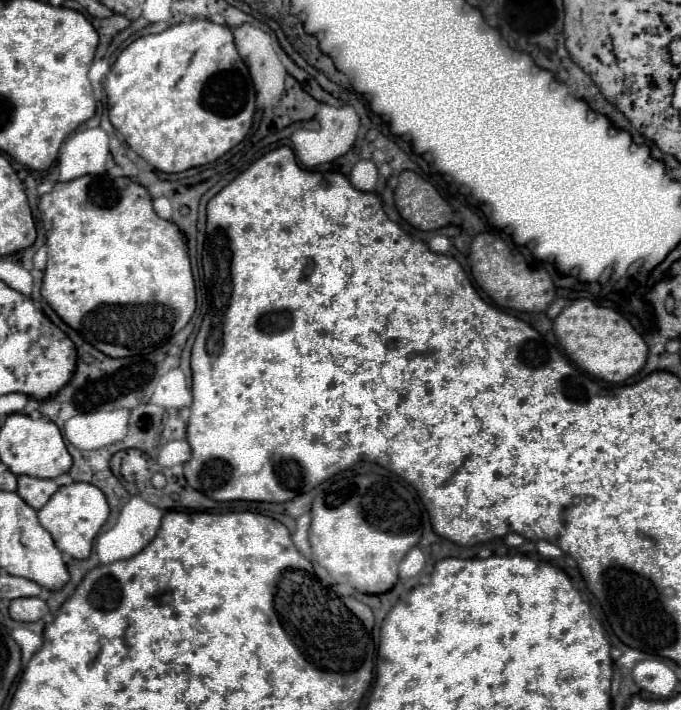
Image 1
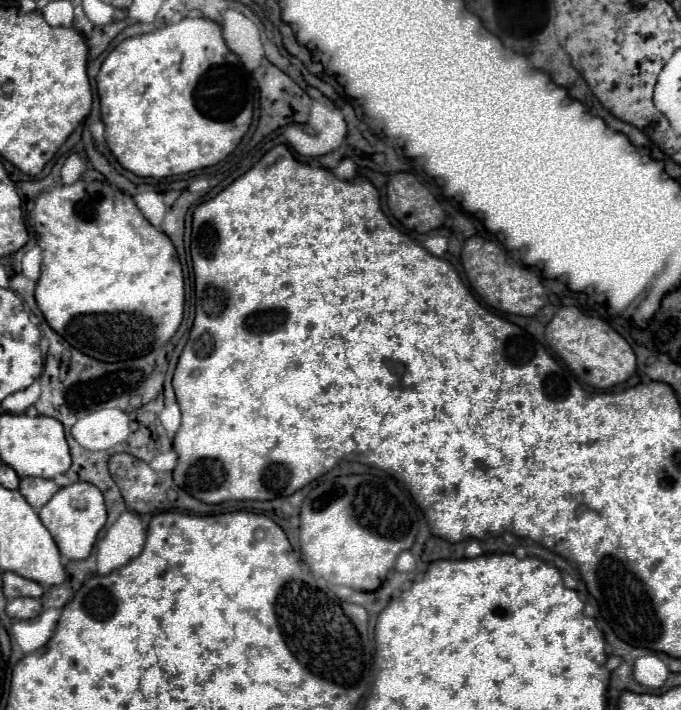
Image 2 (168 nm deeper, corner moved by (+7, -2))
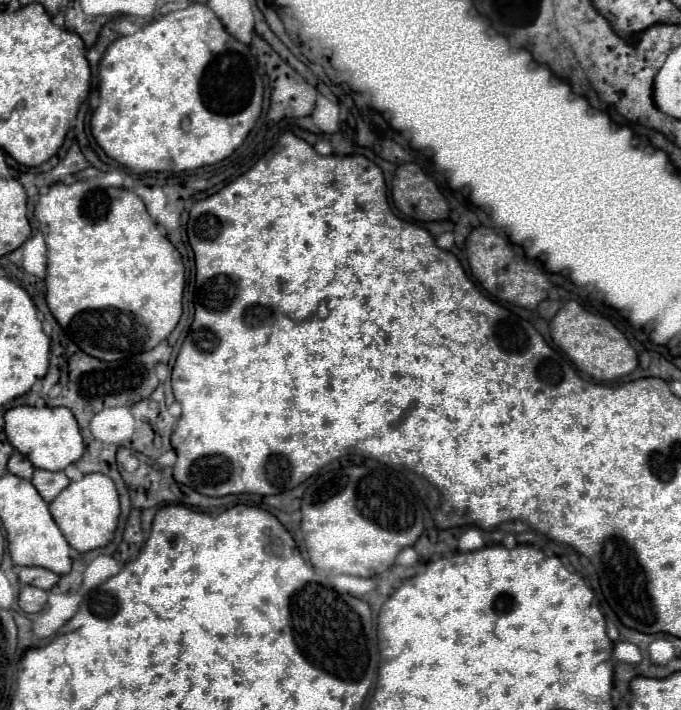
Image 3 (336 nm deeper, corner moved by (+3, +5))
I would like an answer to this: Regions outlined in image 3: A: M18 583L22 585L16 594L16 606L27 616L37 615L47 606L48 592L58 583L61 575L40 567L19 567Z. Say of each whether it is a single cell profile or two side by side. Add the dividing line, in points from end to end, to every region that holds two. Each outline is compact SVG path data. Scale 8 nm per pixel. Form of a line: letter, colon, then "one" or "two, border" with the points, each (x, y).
A: two, border (22, 586), (24, 584), (34, 584), (47, 592)

